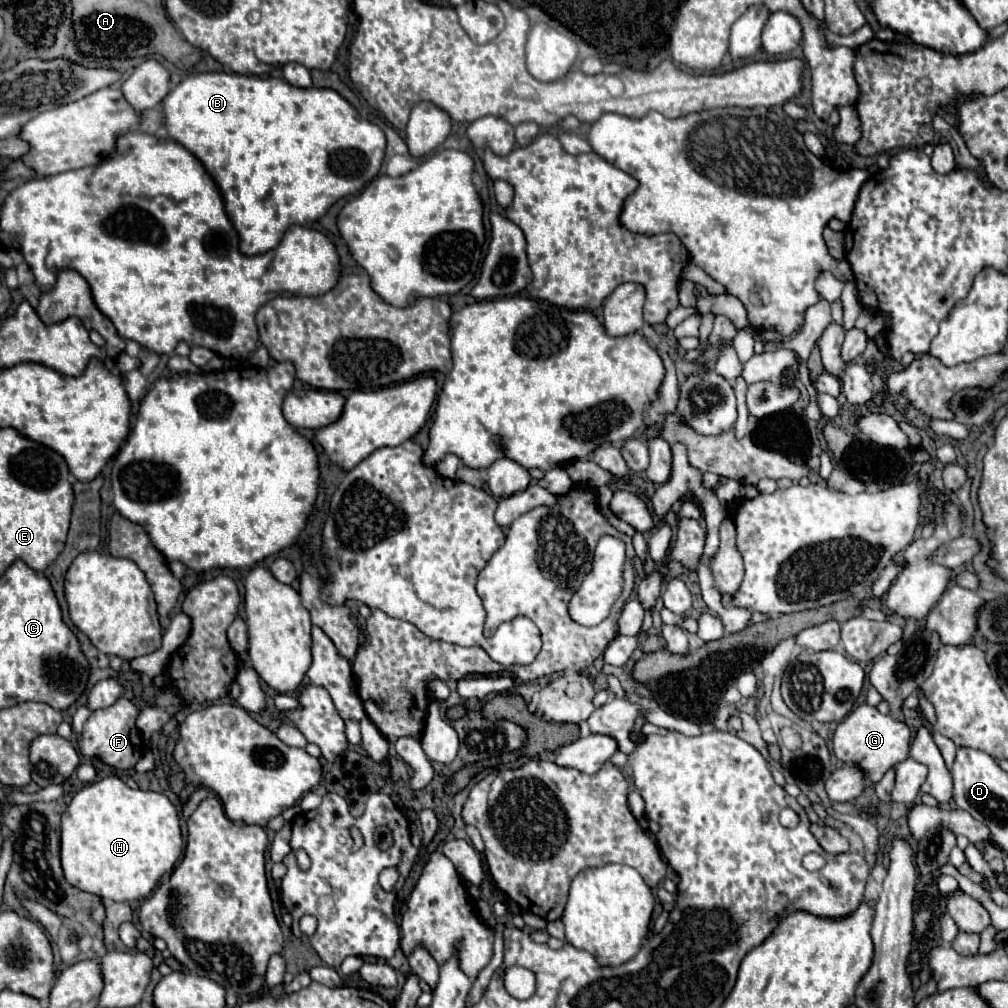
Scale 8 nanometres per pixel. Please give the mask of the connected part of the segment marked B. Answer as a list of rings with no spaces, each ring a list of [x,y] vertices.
[[[205,72],[205,74],[187,76],[165,96],[163,112],[165,112],[165,124],[167,124],[169,138],[179,142],[183,148],[187,148],[205,166],[209,176],[215,180],[215,184],[217,184],[217,188],[223,196],[223,202],[225,202],[227,218],[231,220],[233,228],[239,234],[239,250],[247,256],[263,254],[263,252],[271,250],[273,246],[277,246],[277,242],[281,242],[281,238],[283,238],[283,234],[289,226],[315,222],[339,198],[357,194],[365,184],[369,184],[379,174],[379,168],[381,168],[381,162],[383,162],[383,156],[385,156],[385,134],[383,134],[383,130],[379,126],[363,120],[357,114],[357,110],[343,96],[339,96],[335,90],[329,90],[329,88],[297,88],[297,86],[291,86],[285,80],[279,80],[279,78],[257,78],[257,76],[225,74],[225,72]]]

